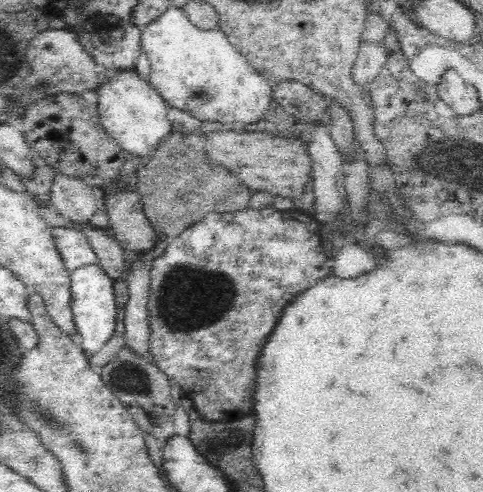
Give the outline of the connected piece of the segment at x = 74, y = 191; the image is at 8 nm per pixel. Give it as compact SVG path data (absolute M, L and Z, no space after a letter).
M60 172L54 174L50 186L50 201L59 213L74 223L89 223L96 214L100 193L82 179Z

